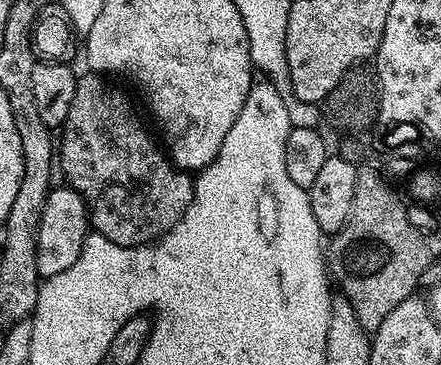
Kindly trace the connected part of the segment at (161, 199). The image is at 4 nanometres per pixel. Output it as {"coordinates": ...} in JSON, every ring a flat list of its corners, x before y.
{"coordinates":[[86,72,86,75,83,73,79,77,78,83,76,84,76,96,72,96,72,108,68,108,66,122,60,128,60,170,62,166,62,174,66,177,63,178,65,185,71,186,85,200,86,208,90,212,90,225,97,233,103,234,108,240,112,240,112,244,120,244,121,246,144,246,152,242,157,242,163,234,167,234,184,216,188,204,192,204,194,178,187,171,178,169,170,161,167,151,163,147,161,150,154,143,153,136,142,127,142,122,138,119,138,114,134,111,133,104,120,91,113,90,106,82,109,81,105,77,99,76,94,72]]}

